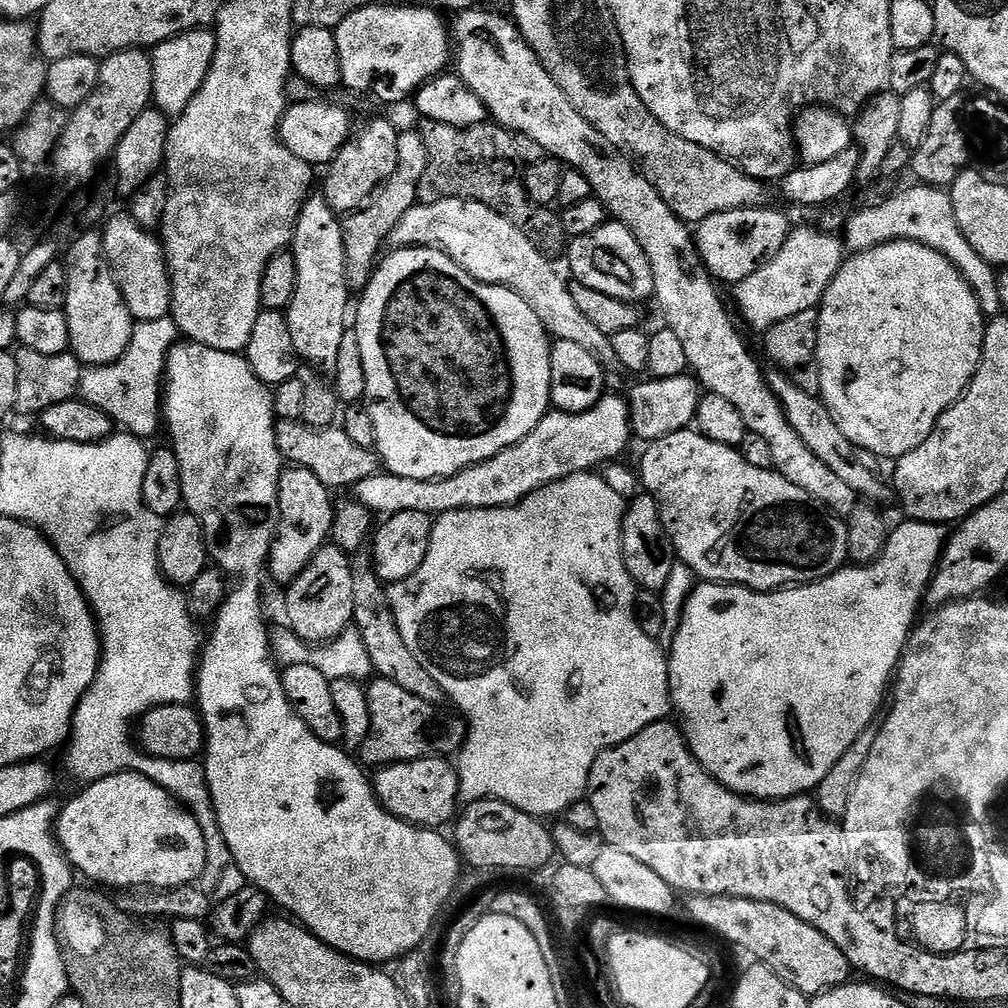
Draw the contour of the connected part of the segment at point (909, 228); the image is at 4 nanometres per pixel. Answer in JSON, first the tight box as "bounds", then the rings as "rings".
{"bounds":[842,183,1001,317],"rings":[[[917,183],[915,187],[904,188],[901,192],[886,197],[881,204],[854,213],[845,222],[844,232],[842,231],[842,243],[845,249],[849,253],[865,252],[874,246],[888,244],[892,240],[913,240],[931,248],[938,248],[956,265],[959,272],[964,273],[968,284],[980,300],[980,308],[985,317],[1001,315],[997,269],[985,262],[978,254],[978,250],[974,250],[974,246],[970,246],[970,242],[962,234],[958,218],[954,216],[951,195],[940,186]]]}

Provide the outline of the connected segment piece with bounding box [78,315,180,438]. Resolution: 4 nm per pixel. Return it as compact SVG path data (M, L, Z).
M167 315L162 319L139 321L132 331L126 354L113 364L87 365L82 372L79 397L98 406L111 419L134 435L146 438L162 424L161 388L167 367L167 353L179 341L179 328Z

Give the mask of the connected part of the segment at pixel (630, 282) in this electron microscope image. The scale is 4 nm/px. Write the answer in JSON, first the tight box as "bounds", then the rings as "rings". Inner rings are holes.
{"bounds":[566,222,655,302],"rings":[[[609,222],[603,224],[598,230],[594,230],[585,236],[577,236],[567,245],[566,257],[568,264],[572,267],[575,283],[585,284],[590,290],[598,290],[610,298],[618,298],[625,302],[644,302],[644,299],[655,293],[654,274],[652,267],[642,246],[636,241],[636,236],[625,224]]]}

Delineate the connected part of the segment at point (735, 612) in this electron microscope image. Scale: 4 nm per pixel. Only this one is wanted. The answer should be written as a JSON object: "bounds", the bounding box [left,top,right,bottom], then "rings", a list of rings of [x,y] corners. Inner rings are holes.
{"bounds":[666,520,946,800],"rings":[[[917,520],[903,523],[891,529],[888,544],[877,560],[867,566],[845,566],[824,580],[816,580],[812,584],[789,586],[775,592],[756,592],[753,588],[744,588],[741,584],[711,582],[700,582],[693,587],[676,637],[666,656],[668,695],[671,707],[680,715],[679,723],[682,725],[684,739],[692,749],[693,756],[719,784],[725,784],[732,792],[754,800],[789,800],[791,796],[815,793],[822,778],[826,778],[826,774],[834,770],[834,764],[842,758],[842,754],[846,754],[850,746],[858,743],[863,737],[860,735],[871,726],[872,719],[884,700],[884,691],[887,688],[889,691],[899,669],[904,650],[908,647],[917,623],[916,615],[920,612],[920,603],[925,603],[928,583],[932,581],[932,573],[944,555],[946,543],[946,532],[941,525],[923,524]]]}

